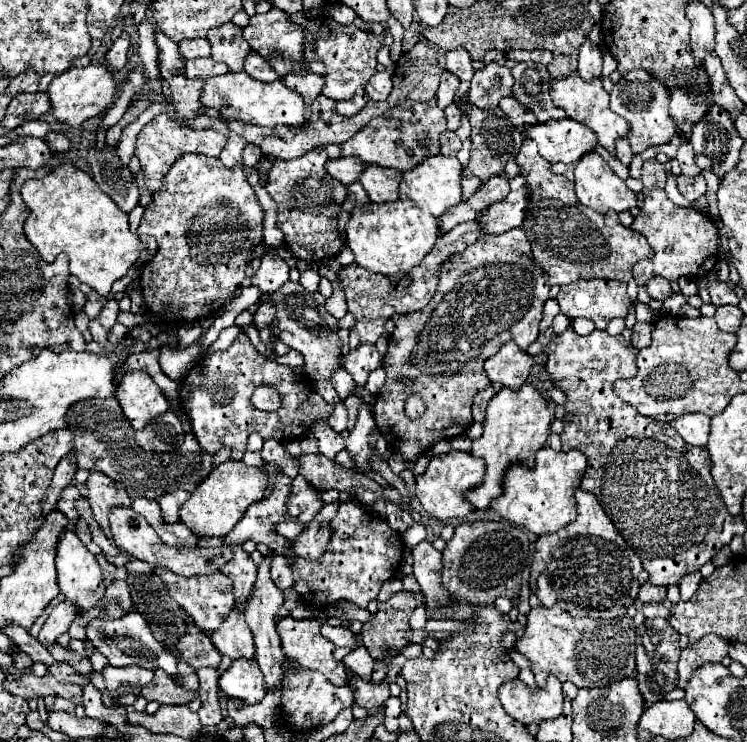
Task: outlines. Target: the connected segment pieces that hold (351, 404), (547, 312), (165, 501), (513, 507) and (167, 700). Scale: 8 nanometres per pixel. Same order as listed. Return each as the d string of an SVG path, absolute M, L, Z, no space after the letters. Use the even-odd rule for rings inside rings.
M350 395L343 403L348 410L348 427L347 430L351 431L355 427L358 410L360 408L362 400L356 395Z
M549 299L543 307L543 319L541 319L541 325L539 325L539 333L543 333L545 329L551 327L551 321L555 319L555 315L559 315L559 305L555 299Z
M181 489L171 491L171 493L167 493L167 495L161 495L159 507L161 507L161 511L163 511L163 521L165 521L165 523L175 523L175 521L179 521L179 507L189 499L189 495L191 495L191 493L181 491Z
M543 447L535 455L535 467L527 467L517 461L511 463L503 473L503 493L491 501L491 509L497 511L509 523L521 525L535 535L555 533L557 529L571 523L577 515L575 489L579 487L587 467L587 457L579 449L571 451L555 451L551 447Z
M153 669L153 671L155 671L155 679L141 689L141 697L145 697L147 701L157 701L161 705L185 705L197 697L195 691L187 691L185 687L173 683L173 679L165 675L165 671L161 669Z

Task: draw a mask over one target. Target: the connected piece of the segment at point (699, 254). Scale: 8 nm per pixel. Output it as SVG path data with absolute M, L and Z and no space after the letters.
M651 161L651 165L645 163L643 169L643 207L635 215L631 229L647 237L653 249L653 257L643 259L633 267L633 277L637 285L645 285L645 281L655 275L661 275L669 281L677 281L679 277L703 279L715 267L719 255L719 233L713 219L709 219L701 211L695 211L691 207L677 207L673 201L669 201L663 189L667 177L657 161Z

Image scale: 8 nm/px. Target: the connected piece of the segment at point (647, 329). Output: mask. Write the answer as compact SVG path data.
M635 323L633 325L633 337L631 337L631 343L633 347L637 349L643 349L651 343L651 325L649 323Z

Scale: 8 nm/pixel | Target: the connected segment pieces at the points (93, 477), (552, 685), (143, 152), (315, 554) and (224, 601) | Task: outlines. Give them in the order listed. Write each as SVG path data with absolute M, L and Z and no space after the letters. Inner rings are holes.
M89 469L89 479L87 479L87 501L93 509L95 519L99 521L99 525L103 527L105 535L111 537L109 531L109 521L107 521L107 513L113 505L131 505L131 499L125 491L125 487L113 479L109 479L107 475L101 475L101 471Z
M549 675L547 687L535 691L521 679L511 679L499 689L499 701L513 719L525 725L559 717L563 711L561 683L553 675Z
M165 113L157 115L141 129L141 133L137 137L137 145L135 145L135 155L143 167L145 189L149 193L159 191L165 185L165 171L169 171L169 167L177 159L181 159L181 155L201 153L201 155L209 155L209 157L219 157L225 143L227 143L227 137L217 133L215 129L191 129L191 127L179 125L177 121L173 121Z
M337 503L335 505L325 505L315 519L301 531L301 535L295 537L293 541L293 553L295 557L317 561L321 559L321 553L325 553L325 547L331 539L329 533L329 521L333 519L333 513L337 513Z
M153 567L153 575L157 575L165 583L165 589L169 591L169 595L173 595L173 599L177 603L181 603L181 607L191 615L193 623L199 629L203 629L203 631L217 629L219 623L225 619L225 615L229 615L229 611L235 605L235 599L233 599L233 583L221 571L215 571L213 575L181 577L181 575L173 575L165 567Z

